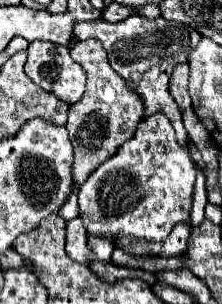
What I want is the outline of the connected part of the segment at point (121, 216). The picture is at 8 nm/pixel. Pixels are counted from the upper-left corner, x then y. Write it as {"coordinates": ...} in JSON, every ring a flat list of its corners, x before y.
{"coordinates":[[162,114,148,116,138,124,136,134,78,186,84,228,88,236,164,240,174,224,190,220,194,178,194,164,178,146,170,120]]}

